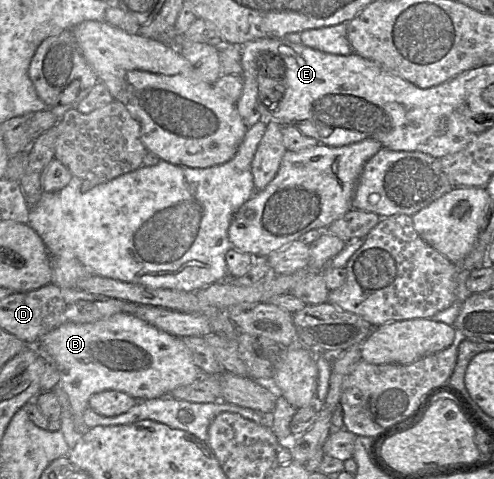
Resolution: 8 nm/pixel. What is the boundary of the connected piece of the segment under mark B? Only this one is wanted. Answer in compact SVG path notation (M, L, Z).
M116 313L106 319L92 323L65 322L44 335L39 344L54 358L60 372L59 385L65 391L72 409L74 441L90 429L83 421L83 414L89 407L89 398L103 390L125 392L137 400L152 399L169 395L174 388L187 385L202 375L182 338L164 332L135 315Z

